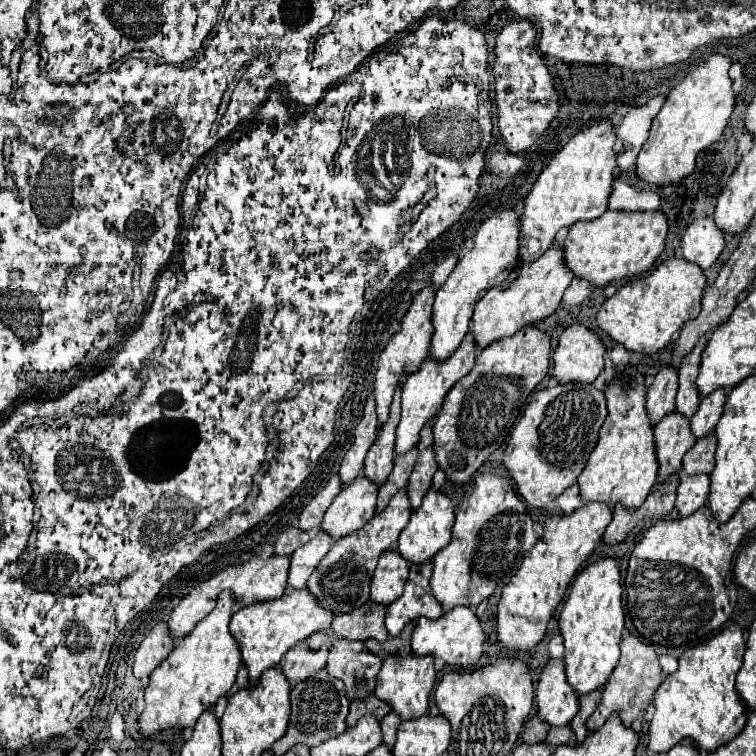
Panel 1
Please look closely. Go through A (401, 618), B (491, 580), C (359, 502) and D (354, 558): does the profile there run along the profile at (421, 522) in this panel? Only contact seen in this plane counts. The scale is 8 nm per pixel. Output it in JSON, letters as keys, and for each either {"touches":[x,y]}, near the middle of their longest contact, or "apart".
{"A":{"touches":[422,562]},"B":{"touches":[449,540]},"C":"apart","D":{"touches":[403,528]}}

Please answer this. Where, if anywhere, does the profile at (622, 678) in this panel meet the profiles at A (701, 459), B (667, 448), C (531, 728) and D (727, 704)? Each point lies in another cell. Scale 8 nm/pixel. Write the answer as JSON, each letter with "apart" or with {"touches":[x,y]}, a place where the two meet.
{"A":"apart","B":"apart","C":"apart","D":{"touches":[657,688]}}

